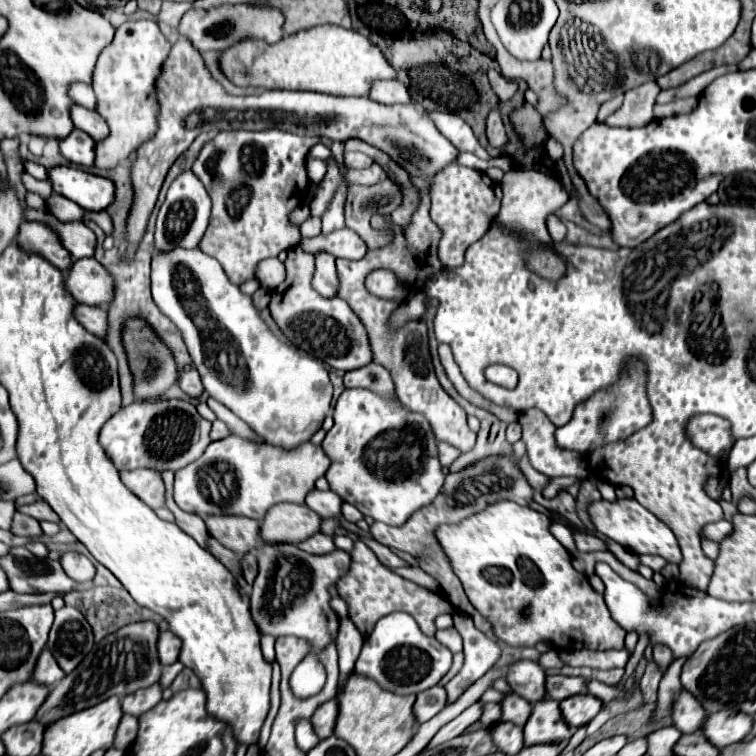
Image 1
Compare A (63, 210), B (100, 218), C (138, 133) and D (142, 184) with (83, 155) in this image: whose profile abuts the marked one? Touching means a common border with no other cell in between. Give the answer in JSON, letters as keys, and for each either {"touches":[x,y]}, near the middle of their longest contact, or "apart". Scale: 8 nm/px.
{"A":"apart","B":"apart","C":{"touches":[95,153]},"D":"apart"}

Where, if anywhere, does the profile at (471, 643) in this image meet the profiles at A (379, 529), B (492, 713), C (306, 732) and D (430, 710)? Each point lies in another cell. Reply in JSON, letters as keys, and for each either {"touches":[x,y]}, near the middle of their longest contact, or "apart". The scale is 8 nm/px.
{"A":{"touches":[474,623]},"B":"apart","C":"apart","D":{"touches":[446,695]}}

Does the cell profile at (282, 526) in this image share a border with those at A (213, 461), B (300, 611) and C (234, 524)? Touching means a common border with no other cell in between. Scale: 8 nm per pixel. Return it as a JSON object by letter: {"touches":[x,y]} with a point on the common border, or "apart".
{"A":{"touches":[281,502]},"B":{"touches":[280,541]},"C":{"touches":[260,531]}}

